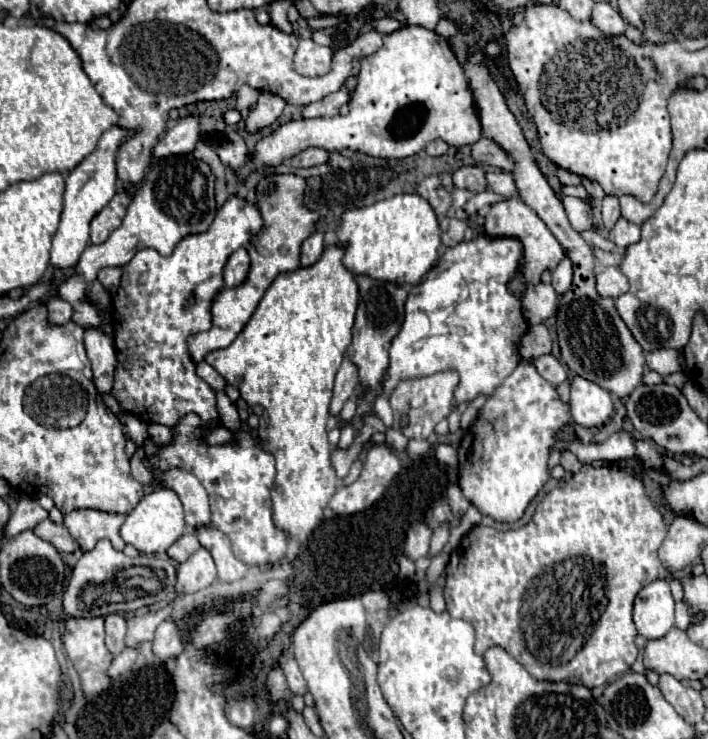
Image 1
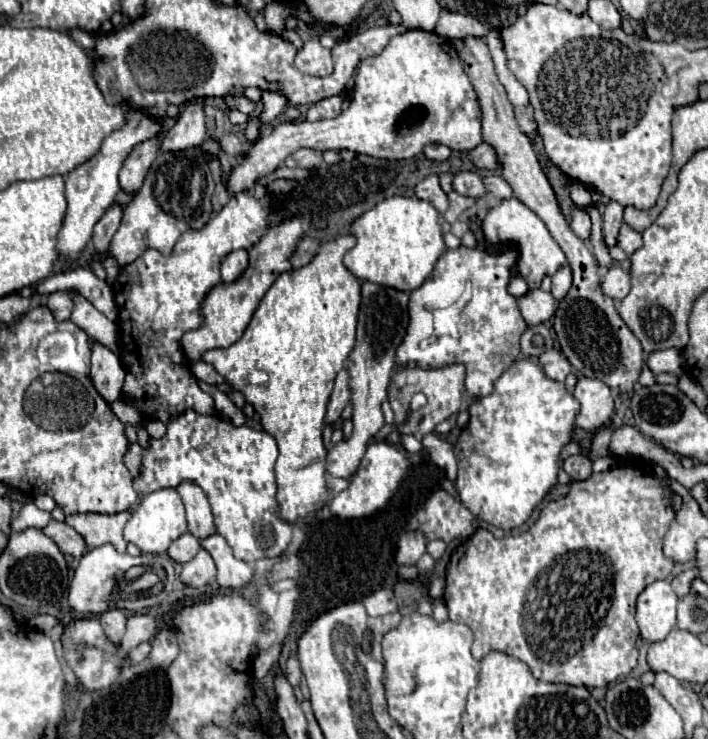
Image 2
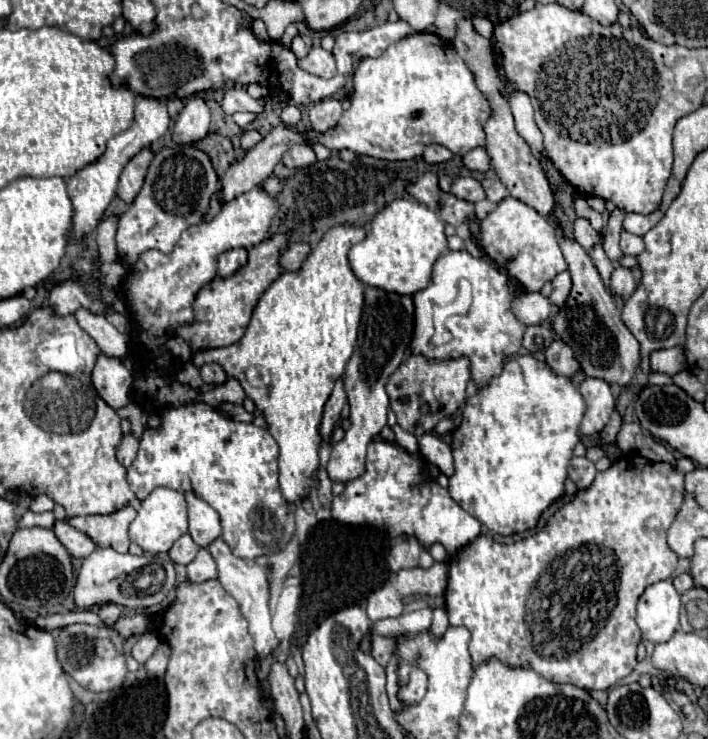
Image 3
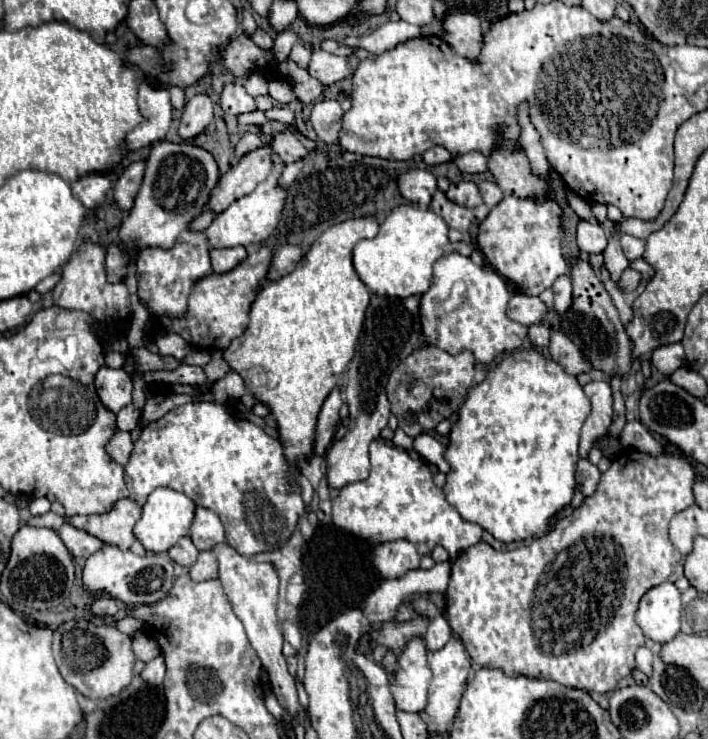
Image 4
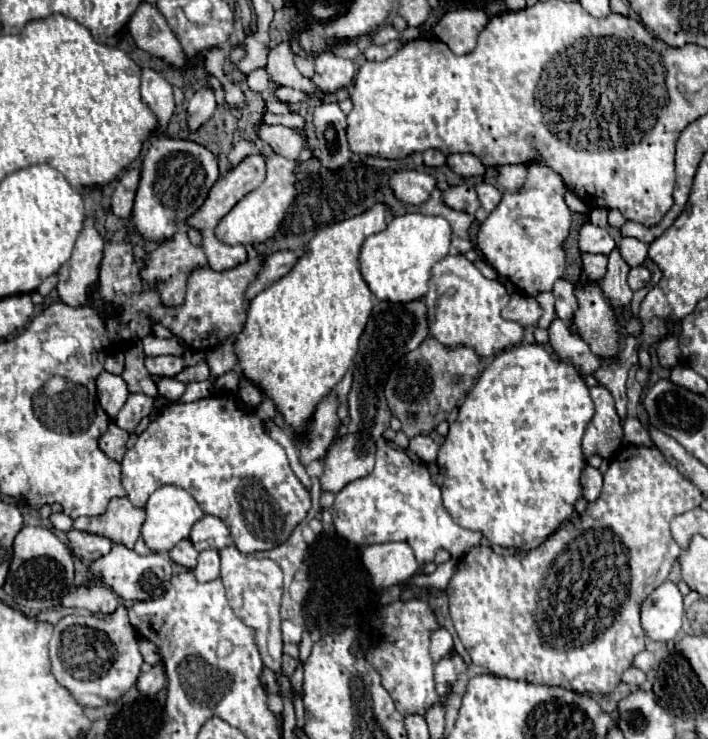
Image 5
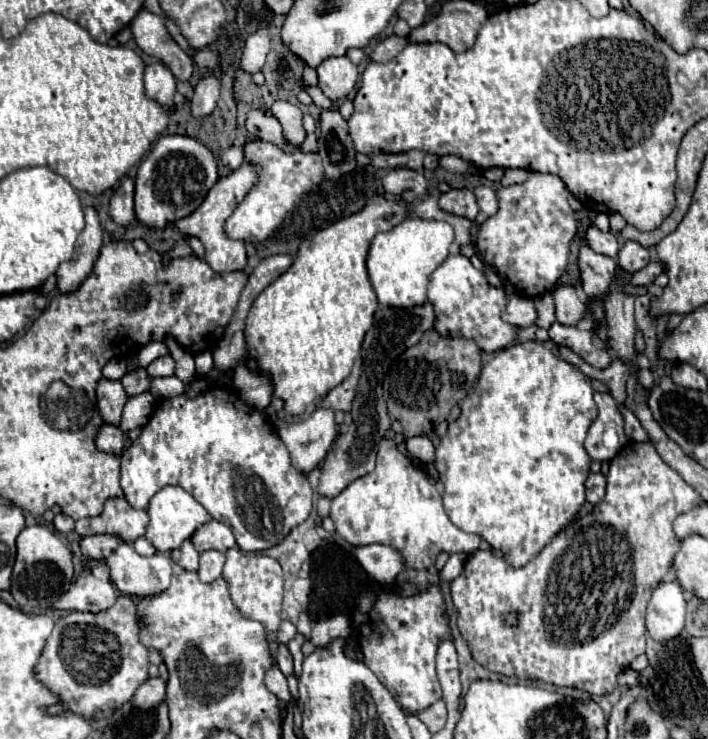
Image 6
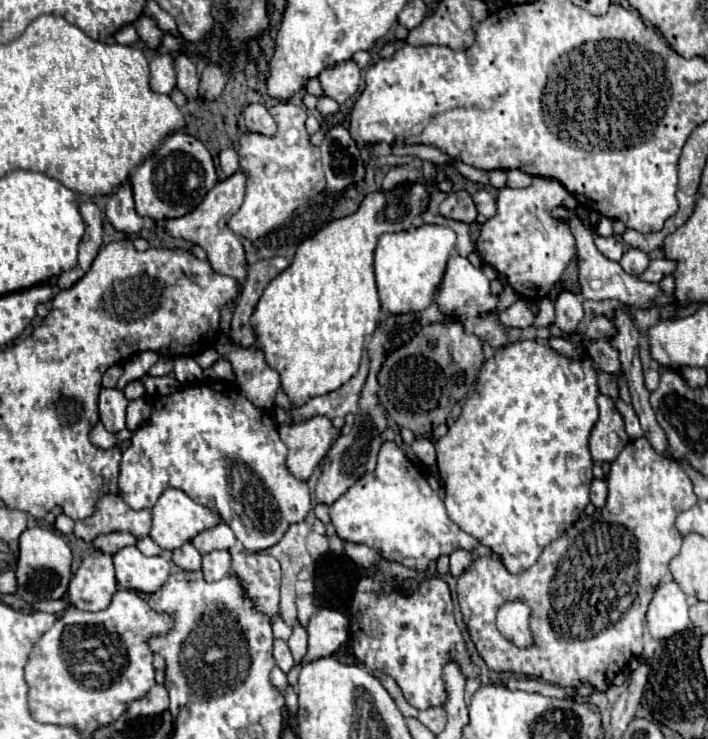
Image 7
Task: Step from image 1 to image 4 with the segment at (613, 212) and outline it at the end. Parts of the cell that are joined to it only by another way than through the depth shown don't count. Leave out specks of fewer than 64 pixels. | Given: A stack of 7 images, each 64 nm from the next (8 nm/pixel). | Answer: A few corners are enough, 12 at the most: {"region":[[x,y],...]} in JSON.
{"region":[[618,236],[610,238],[604,254],[604,266],[614,284],[630,268]]}

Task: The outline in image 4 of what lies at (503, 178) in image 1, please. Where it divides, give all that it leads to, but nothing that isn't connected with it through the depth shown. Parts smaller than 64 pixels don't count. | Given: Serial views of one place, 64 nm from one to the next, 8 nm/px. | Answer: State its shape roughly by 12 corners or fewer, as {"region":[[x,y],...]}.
{"region":[[484,180],[478,184],[488,208],[504,198],[496,182]]}

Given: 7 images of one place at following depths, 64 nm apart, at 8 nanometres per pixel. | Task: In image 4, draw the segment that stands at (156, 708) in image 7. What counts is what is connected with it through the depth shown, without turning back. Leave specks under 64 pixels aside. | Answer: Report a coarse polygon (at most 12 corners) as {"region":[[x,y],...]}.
{"region":[[164,658],[148,662],[140,678],[150,688],[164,680]]}

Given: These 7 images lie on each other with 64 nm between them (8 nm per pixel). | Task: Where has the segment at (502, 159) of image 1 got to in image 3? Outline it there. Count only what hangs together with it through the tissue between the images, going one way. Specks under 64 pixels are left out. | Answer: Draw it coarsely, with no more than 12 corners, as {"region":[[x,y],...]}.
{"region":[[484,148],[462,158],[464,168],[486,172],[490,168]]}

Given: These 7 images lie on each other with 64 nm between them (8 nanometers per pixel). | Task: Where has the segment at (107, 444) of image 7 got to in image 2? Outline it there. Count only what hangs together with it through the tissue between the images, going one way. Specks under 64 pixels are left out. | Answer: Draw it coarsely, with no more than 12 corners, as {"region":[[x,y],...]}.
{"region":[[128,444],[124,464],[132,476],[140,470],[140,444]]}

